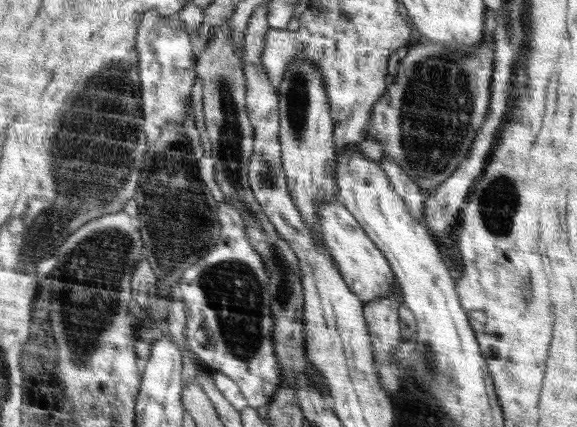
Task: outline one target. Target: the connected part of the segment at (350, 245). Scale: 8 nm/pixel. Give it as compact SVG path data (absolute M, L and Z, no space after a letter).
M338 201L323 204L318 210L320 232L324 237L323 244L331 255L331 259L350 291L358 296L362 303L388 297L392 295L392 283L395 275L382 251L366 235L360 224L354 219L350 211L346 210Z

